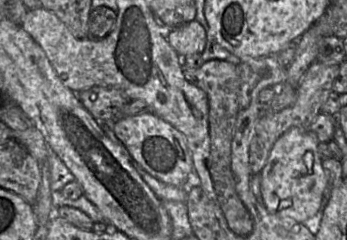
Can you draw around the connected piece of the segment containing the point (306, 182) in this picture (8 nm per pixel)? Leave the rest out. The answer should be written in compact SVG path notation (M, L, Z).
M297 127L289 128L275 141L260 172L262 204L269 213L303 223L322 208L327 179L317 150L318 143L310 130Z

